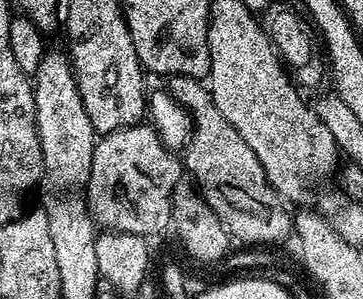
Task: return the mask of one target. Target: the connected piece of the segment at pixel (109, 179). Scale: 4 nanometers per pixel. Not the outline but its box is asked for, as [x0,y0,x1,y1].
[87,123,185,235]

